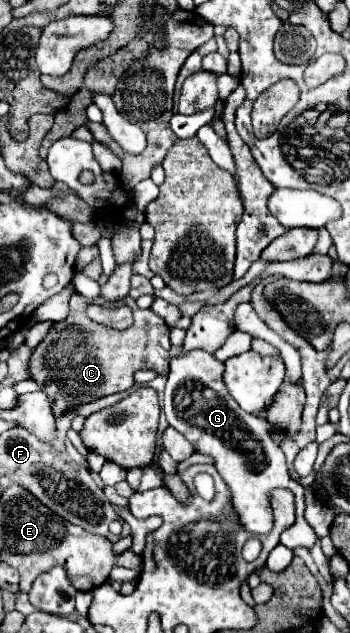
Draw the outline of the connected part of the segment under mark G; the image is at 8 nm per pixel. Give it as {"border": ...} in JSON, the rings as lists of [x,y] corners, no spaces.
{"border":[[[190,351],[170,361],[170,375],[164,393],[164,413],[170,427],[174,427],[188,441],[192,441],[198,453],[216,459],[216,469],[232,491],[234,509],[246,531],[254,535],[270,533],[274,527],[270,491],[276,487],[290,489],[296,497],[296,523],[280,535],[280,543],[290,549],[310,549],[316,541],[316,533],[304,519],[304,487],[290,477],[286,457],[280,445],[272,441],[266,419],[242,411],[240,405],[228,395],[228,389],[222,381],[224,365],[220,365],[220,361],[212,357],[214,355],[206,351]]]}

